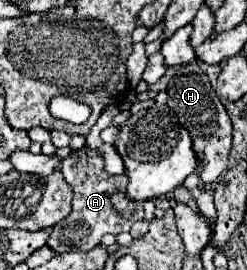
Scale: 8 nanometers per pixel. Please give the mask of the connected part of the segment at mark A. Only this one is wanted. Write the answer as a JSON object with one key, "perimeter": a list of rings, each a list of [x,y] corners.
{"perimeter":[[[82,147],[78,151],[72,151],[66,159],[60,163],[60,171],[64,173],[64,179],[72,187],[74,199],[72,199],[72,211],[70,215],[54,225],[50,229],[46,245],[56,251],[56,253],[70,253],[70,251],[82,251],[88,253],[94,249],[102,235],[106,233],[122,233],[130,231],[130,227],[138,221],[144,219],[144,209],[140,203],[130,201],[126,197],[126,177],[114,177],[104,171],[102,157],[98,151]]]}

